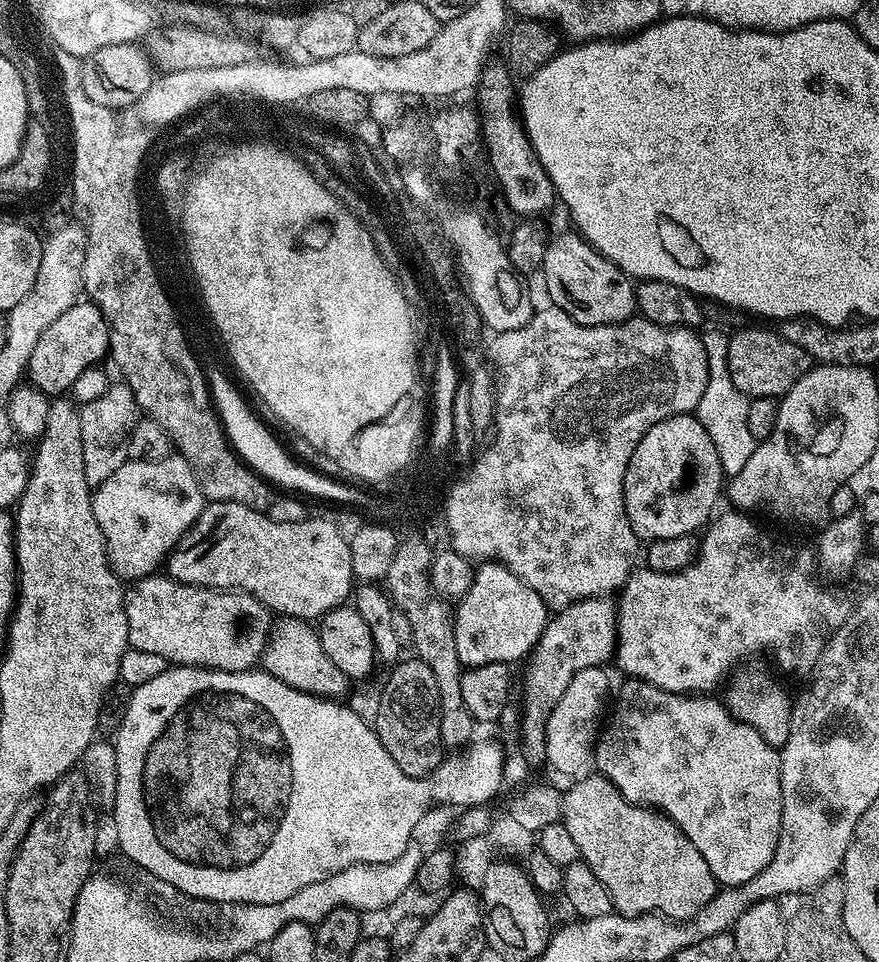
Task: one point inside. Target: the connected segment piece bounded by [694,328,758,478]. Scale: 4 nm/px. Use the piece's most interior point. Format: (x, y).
(724, 412)

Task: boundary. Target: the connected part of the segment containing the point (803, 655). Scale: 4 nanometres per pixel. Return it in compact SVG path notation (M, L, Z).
M739 510L727 511L721 511L707 525L700 540L700 553L691 566L674 574L662 574L640 566L620 589L614 664L625 672L625 677L643 680L667 692L712 694L741 667L739 664L743 660L763 652L772 652L777 666L784 672L808 674L820 661L826 641L848 619L850 603L842 593L824 588L818 571L818 556L813 549L811 552L796 544L783 544L770 533L763 532L751 515Z

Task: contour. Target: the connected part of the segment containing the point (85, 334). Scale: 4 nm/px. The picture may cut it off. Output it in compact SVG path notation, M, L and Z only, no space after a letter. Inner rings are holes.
M77 302L64 314L54 318L54 322L50 322L34 342L34 352L30 354L26 369L26 380L36 391L55 398L67 393L84 370L97 365L102 356L108 355L108 323L103 314L94 303Z

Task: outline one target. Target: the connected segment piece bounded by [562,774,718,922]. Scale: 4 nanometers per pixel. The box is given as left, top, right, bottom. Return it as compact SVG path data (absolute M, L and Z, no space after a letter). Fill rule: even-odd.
M584 774L575 781L569 792L563 793L564 810L562 823L574 838L580 851L580 860L598 874L598 882L606 886L612 899L613 909L621 916L646 916L655 914L673 922L692 920L711 902L718 891L718 885L706 858L698 854L698 846L682 834L680 827L668 819L663 812L657 812L643 804L632 804L608 779L599 774Z

